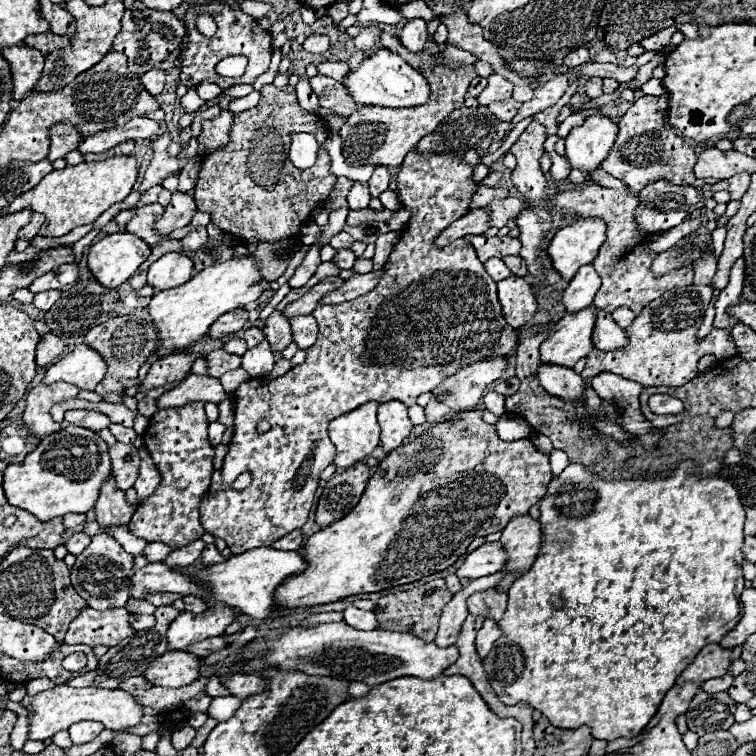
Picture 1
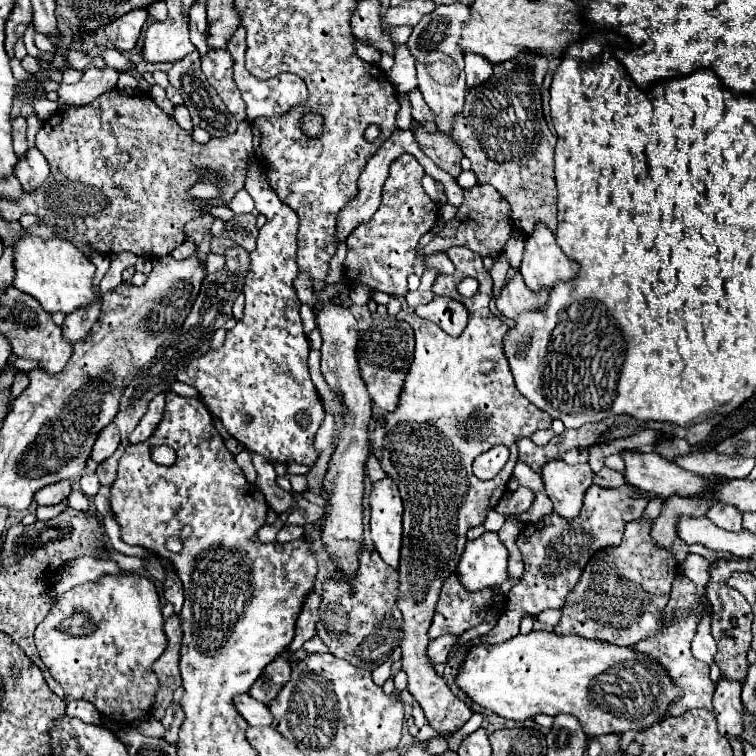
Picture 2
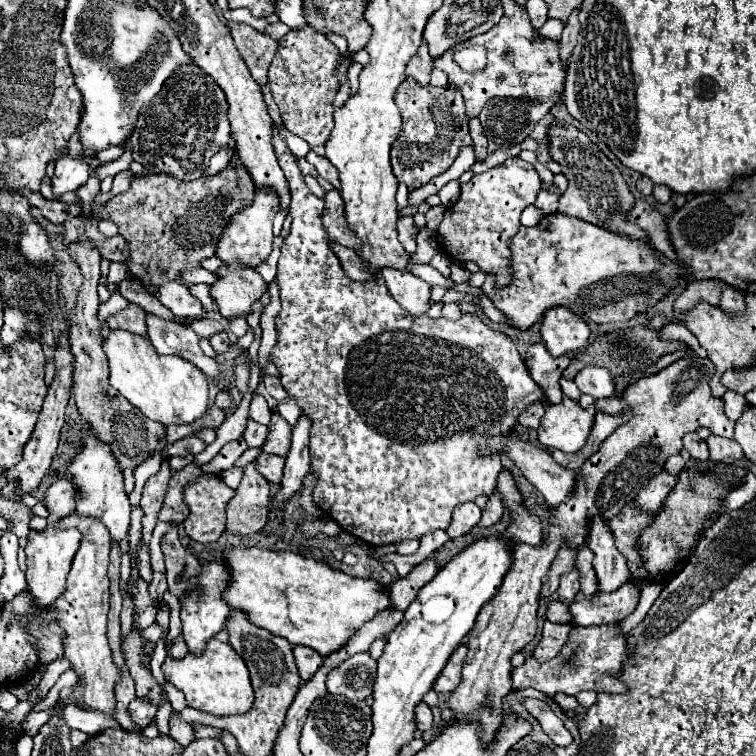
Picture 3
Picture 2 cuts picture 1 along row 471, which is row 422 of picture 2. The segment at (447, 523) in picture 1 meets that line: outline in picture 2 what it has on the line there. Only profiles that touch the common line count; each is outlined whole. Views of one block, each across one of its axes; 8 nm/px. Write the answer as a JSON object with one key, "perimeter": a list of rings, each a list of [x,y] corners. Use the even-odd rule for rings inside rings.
{"perimeter":[[[450,248],[448,250],[450,260],[454,262],[454,274],[438,274],[434,280],[434,292],[436,294],[446,294],[450,298],[462,300],[462,304],[468,308],[468,326],[466,330],[458,336],[452,338],[448,336],[440,326],[430,324],[428,320],[416,316],[414,312],[406,316],[406,322],[412,326],[414,336],[416,336],[416,350],[414,350],[414,360],[408,370],[404,390],[400,404],[394,412],[384,414],[378,418],[374,432],[370,434],[374,454],[380,458],[380,464],[386,474],[390,474],[402,494],[404,502],[404,540],[402,542],[402,552],[400,552],[400,566],[398,566],[398,576],[400,576],[400,592],[396,598],[396,604],[404,616],[404,638],[402,638],[402,670],[408,674],[408,692],[414,696],[414,700],[420,704],[424,710],[424,716],[428,724],[438,732],[438,734],[454,734],[460,730],[468,718],[472,716],[472,708],[456,698],[452,690],[446,686],[446,682],[434,672],[434,666],[430,664],[426,656],[426,648],[430,642],[428,628],[432,624],[434,616],[434,606],[440,596],[442,582],[450,576],[450,572],[456,570],[456,564],[464,552],[466,544],[466,532],[478,524],[482,524],[492,508],[500,502],[504,496],[506,484],[512,476],[514,464],[518,462],[518,448],[516,440],[520,436],[530,438],[536,430],[550,428],[552,418],[538,406],[534,406],[530,400],[524,400],[520,392],[516,392],[516,384],[512,380],[512,372],[508,368],[508,360],[504,356],[504,336],[508,332],[508,326],[490,312],[488,302],[492,294],[492,278],[488,270],[482,266],[482,258],[476,256],[468,248]],[[466,277],[473,277],[479,282],[478,292],[472,298],[464,298],[458,292],[458,284]],[[494,444],[504,444],[510,446],[510,460],[502,468],[502,472],[494,480],[478,480],[472,472],[472,462],[478,454],[490,450]]]}

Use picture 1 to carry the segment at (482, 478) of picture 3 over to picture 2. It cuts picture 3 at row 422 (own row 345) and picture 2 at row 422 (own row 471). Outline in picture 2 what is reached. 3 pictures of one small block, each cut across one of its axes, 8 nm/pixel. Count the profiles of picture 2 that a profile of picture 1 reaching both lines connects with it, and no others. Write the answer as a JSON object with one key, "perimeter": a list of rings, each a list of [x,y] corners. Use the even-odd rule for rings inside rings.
{"perimeter":[[[256,158],[250,160],[248,168],[250,174],[246,180],[246,192],[254,198],[258,212],[264,214],[268,222],[260,228],[258,246],[250,254],[250,268],[244,280],[244,296],[246,296],[244,316],[230,332],[226,332],[226,340],[218,350],[208,350],[204,356],[192,360],[184,370],[176,374],[176,380],[194,386],[202,394],[210,412],[216,418],[220,418],[228,434],[234,436],[246,450],[264,456],[268,462],[282,462],[282,464],[300,462],[312,466],[318,458],[314,450],[314,436],[322,426],[326,412],[316,392],[316,386],[308,376],[310,340],[302,328],[302,318],[300,318],[302,302],[294,290],[294,280],[300,272],[296,264],[296,232],[300,220],[296,212],[292,212],[292,208],[288,208],[288,204],[284,204],[276,196],[276,192],[272,192],[264,176],[264,170],[260,168],[260,162]]]}

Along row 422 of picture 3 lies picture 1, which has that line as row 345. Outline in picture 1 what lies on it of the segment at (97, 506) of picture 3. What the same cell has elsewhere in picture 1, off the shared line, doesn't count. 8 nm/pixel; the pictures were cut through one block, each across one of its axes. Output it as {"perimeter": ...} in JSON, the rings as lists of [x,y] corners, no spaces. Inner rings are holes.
{"perimeter":[[[80,344],[54,366],[50,366],[44,376],[44,384],[64,380],[78,386],[80,390],[94,390],[96,384],[106,376],[106,370],[108,366],[96,350]]]}

